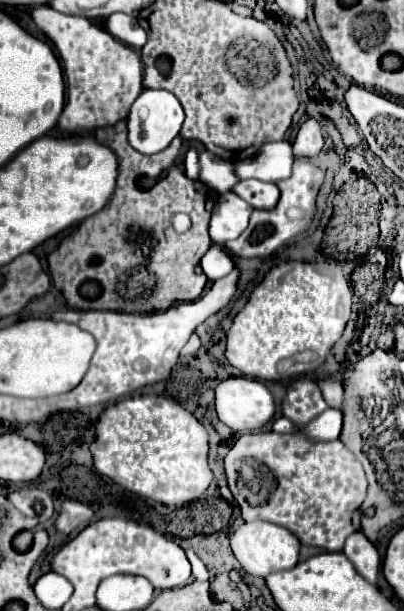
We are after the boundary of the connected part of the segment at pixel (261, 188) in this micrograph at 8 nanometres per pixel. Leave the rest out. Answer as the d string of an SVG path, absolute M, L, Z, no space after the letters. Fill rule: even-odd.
M240 180L234 186L234 192L244 198L252 208L272 210L278 204L280 190L276 184L260 182L260 180Z

